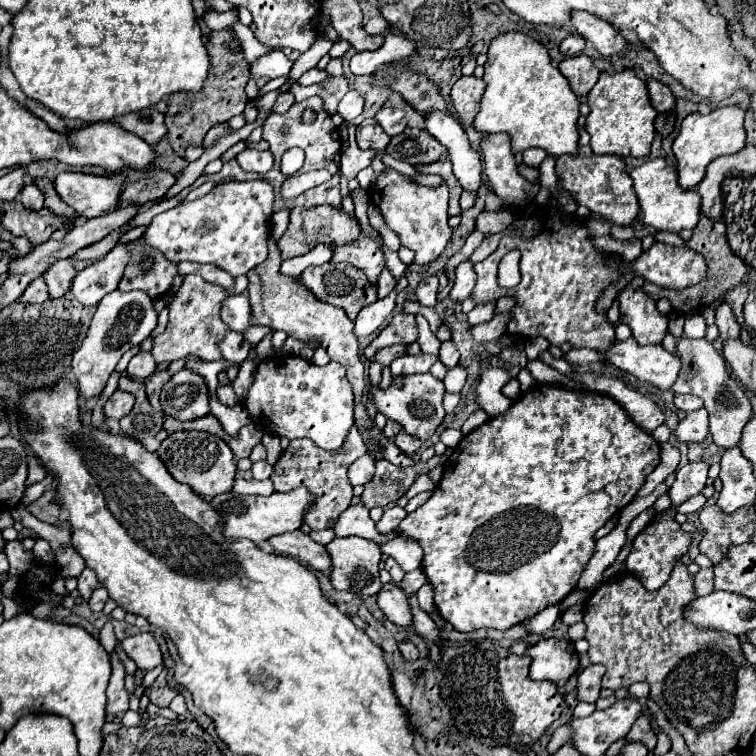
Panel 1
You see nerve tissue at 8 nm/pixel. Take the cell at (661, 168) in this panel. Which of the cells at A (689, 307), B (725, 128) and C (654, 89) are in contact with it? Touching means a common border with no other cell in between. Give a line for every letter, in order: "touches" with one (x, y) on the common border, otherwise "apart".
A: touches (697, 223)
B: touches (678, 182)
C: apart

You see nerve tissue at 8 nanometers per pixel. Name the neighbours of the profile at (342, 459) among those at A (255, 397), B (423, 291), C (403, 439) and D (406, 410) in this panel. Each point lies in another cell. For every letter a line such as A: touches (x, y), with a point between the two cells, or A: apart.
A: touches (321, 447)
B: apart
C: apart
D: apart

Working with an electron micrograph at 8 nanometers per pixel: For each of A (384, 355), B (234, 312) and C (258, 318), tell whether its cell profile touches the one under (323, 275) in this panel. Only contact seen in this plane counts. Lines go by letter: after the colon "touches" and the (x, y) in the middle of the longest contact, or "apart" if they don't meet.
A: apart
B: apart
C: touches (325, 301)

